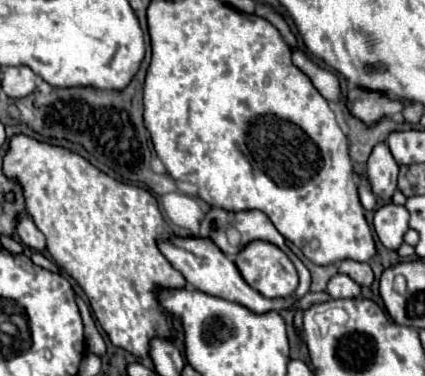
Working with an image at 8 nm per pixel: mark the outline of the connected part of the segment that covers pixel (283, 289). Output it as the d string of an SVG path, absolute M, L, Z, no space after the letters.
M254 241L236 255L236 267L244 281L268 299L294 295L298 273L288 255L272 243Z

